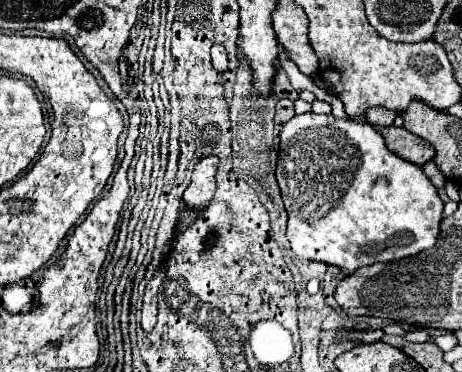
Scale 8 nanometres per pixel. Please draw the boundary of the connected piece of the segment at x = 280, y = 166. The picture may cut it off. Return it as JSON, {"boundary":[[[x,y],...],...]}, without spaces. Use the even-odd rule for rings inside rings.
{"boundary":[[[295,115],[291,121],[283,125],[281,131],[281,145],[279,145],[279,159],[277,159],[277,183],[285,201],[285,209],[289,213],[289,223],[287,223],[287,239],[291,243],[291,249],[295,255],[313,259],[313,261],[323,261],[347,271],[355,271],[365,265],[373,265],[379,261],[397,261],[403,257],[411,257],[423,249],[429,249],[435,245],[437,235],[439,235],[439,223],[443,217],[443,201],[437,195],[435,185],[425,177],[421,167],[417,167],[411,161],[405,161],[397,157],[393,151],[387,149],[381,133],[367,121],[355,121],[355,119],[337,119],[333,115]]]}

